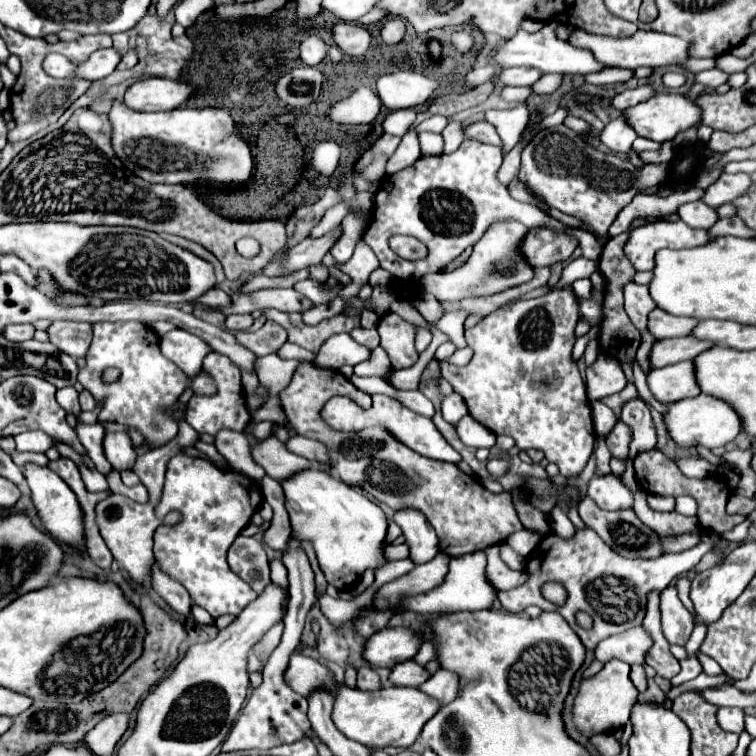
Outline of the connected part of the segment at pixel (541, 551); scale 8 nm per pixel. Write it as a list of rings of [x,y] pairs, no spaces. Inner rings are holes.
[[[590,528],[578,530],[576,536],[570,540],[564,540],[556,534],[548,534],[528,558],[528,564],[526,564],[526,572],[530,574],[528,582],[508,592],[500,592],[498,594],[500,604],[504,610],[514,614],[524,612],[524,608],[532,604],[540,606],[542,610],[560,612],[566,618],[566,622],[572,626],[572,630],[580,636],[582,644],[588,650],[594,650],[600,640],[620,634],[626,628],[640,626],[646,614],[648,594],[654,590],[664,590],[676,576],[694,568],[704,554],[712,552],[712,548],[716,548],[722,542],[722,536],[718,532],[702,530],[702,536],[704,540],[700,540],[696,548],[684,550],[678,554],[665,554],[656,560],[630,560],[630,558],[622,558],[612,548],[608,548],[600,540],[600,536]],[[548,580],[560,582],[566,588],[568,598],[562,606],[548,602],[542,596],[542,586]],[[578,610],[584,610],[594,618],[592,630],[582,630],[574,622],[574,614]]]

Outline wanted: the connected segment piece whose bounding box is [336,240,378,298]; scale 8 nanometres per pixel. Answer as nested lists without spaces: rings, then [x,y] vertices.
[[[358,240],[352,258],[346,264],[336,266],[336,268],[342,270],[344,274],[348,274],[354,280],[352,286],[344,286],[344,290],[340,292],[342,298],[352,298],[352,296],[356,296],[360,292],[360,284],[368,282],[370,272],[378,268],[378,258],[364,240]]]

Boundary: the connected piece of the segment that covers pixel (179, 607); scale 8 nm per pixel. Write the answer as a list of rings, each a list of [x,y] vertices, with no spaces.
[[[152,566],[152,588],[168,602],[168,606],[172,610],[176,610],[182,616],[190,616],[192,614],[192,600],[188,596],[188,590],[184,586],[180,586],[176,580],[172,580],[170,576],[166,576],[162,570],[158,570],[158,566]]]

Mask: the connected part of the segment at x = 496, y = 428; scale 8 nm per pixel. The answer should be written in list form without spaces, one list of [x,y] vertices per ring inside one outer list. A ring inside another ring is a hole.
[[[572,286],[556,288],[542,298],[518,300],[494,310],[492,314],[484,316],[474,328],[468,328],[464,332],[466,344],[474,350],[474,356],[466,366],[456,368],[440,364],[440,374],[452,384],[454,392],[464,398],[470,416],[476,422],[480,422],[494,434],[512,436],[520,450],[542,450],[550,462],[558,464],[560,474],[566,478],[578,476],[578,472],[590,460],[596,442],[586,386],[582,382],[578,364],[572,358],[578,318],[580,308]]]

